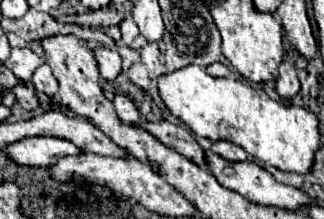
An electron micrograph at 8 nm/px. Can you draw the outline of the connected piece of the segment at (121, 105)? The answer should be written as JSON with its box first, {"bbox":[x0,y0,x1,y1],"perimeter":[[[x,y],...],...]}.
{"bbox":[113,93,143,125],"perimeter":[[[117,93],[117,95],[115,95],[115,99],[113,99],[113,107],[115,107],[117,117],[121,119],[121,123],[129,123],[129,125],[133,125],[133,123],[143,121],[143,117],[139,115],[137,107],[133,105],[133,101],[131,101],[127,95],[123,95],[123,93]]]}

